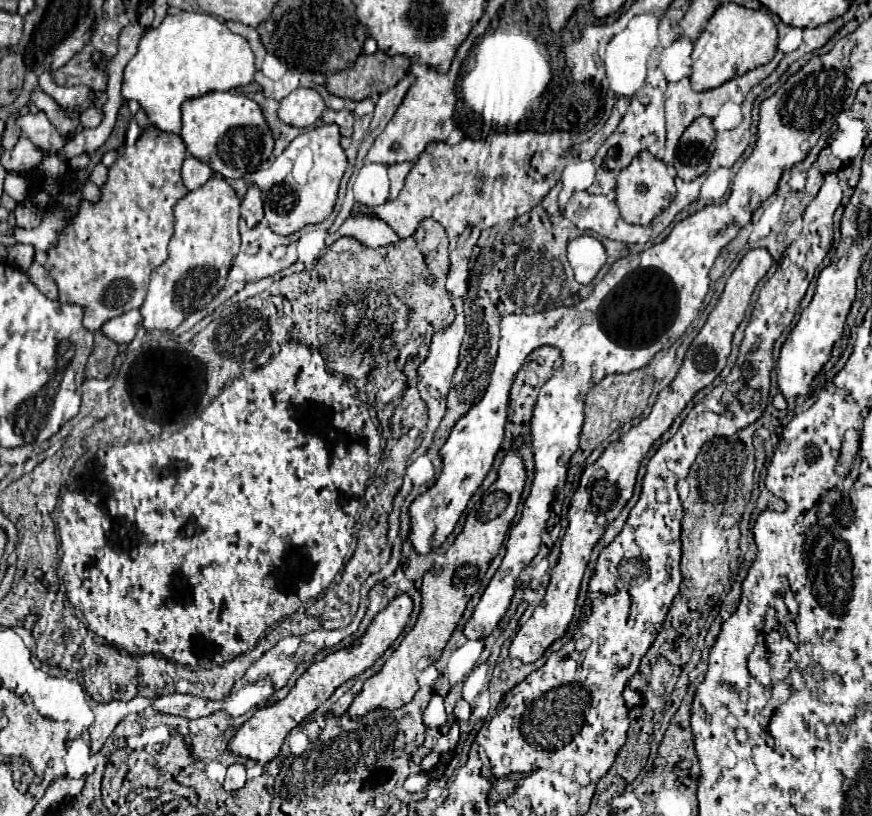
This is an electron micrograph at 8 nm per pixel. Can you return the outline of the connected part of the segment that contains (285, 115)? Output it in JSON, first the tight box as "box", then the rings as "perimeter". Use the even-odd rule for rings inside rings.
{"box":[278,88,324,128],"perimeter":[[[296,88],[280,102],[278,118],[290,126],[308,128],[322,116],[324,110],[324,100],[316,90]]]}

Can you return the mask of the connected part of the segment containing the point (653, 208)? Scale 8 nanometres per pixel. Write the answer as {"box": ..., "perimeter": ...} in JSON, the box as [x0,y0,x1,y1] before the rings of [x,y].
{"box":[616,152,676,224],"perimeter":[[[640,152],[638,156],[634,156],[632,164],[624,168],[618,176],[616,204],[620,208],[622,218],[628,224],[650,224],[672,202],[674,194],[676,194],[674,176],[668,170],[668,166],[650,152]]]}

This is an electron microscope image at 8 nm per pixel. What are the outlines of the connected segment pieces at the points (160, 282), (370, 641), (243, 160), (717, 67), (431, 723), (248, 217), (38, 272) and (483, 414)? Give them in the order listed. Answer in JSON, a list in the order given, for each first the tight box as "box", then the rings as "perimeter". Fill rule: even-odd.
[{"box":[140,178,240,330],"perimeter":[[[210,178],[198,190],[192,190],[184,198],[180,198],[174,206],[174,218],[176,220],[174,220],[174,234],[168,244],[168,260],[152,270],[148,294],[140,308],[146,330],[174,330],[192,312],[208,306],[212,302],[212,298],[224,288],[232,260],[240,250],[240,234],[238,234],[240,198],[236,196],[234,188],[224,178],[222,180]]]},{"box":[228,594,412,764],"perimeter":[[[402,594],[402,596],[396,596],[394,600],[390,600],[388,606],[374,616],[374,620],[368,626],[368,630],[364,632],[364,636],[358,638],[350,648],[342,648],[334,654],[328,654],[324,660],[310,664],[310,668],[290,688],[286,698],[282,698],[276,704],[268,704],[268,706],[258,708],[252,714],[252,718],[248,718],[238,728],[238,732],[232,736],[232,740],[228,742],[228,750],[236,756],[244,756],[244,758],[250,758],[250,760],[256,760],[256,762],[264,762],[264,764],[270,762],[280,752],[280,746],[282,746],[284,738],[288,736],[288,732],[294,726],[302,724],[306,720],[306,716],[310,712],[314,712],[320,704],[324,704],[340,684],[358,676],[366,668],[370,668],[392,646],[392,642],[404,630],[408,618],[410,618],[410,612],[412,612],[410,596]]]},{"box":[182,92,274,178],"perimeter":[[[208,92],[182,104],[182,132],[188,152],[224,178],[242,178],[264,168],[274,150],[272,132],[254,100],[234,92]]]},{"box":[690,4,778,92],"perimeter":[[[720,4],[710,16],[706,28],[694,42],[692,52],[692,74],[690,84],[694,90],[704,92],[728,82],[734,76],[742,76],[748,70],[754,70],[776,54],[778,32],[768,12],[764,10],[748,10],[738,4]]]},{"box":[422,694,446,728],"perimeter":[[[434,694],[422,714],[422,720],[428,728],[440,728],[446,724],[446,712],[444,712],[444,700],[440,694]]]},{"box":[242,184,264,228],"perimeter":[[[256,184],[250,186],[250,190],[246,192],[246,196],[244,196],[244,200],[242,200],[242,218],[246,220],[246,226],[248,226],[248,228],[256,226],[256,224],[264,218],[260,188],[258,188]]]},{"box":[28,262,58,300],"perimeter":[[[34,262],[30,266],[30,270],[28,270],[28,278],[34,282],[34,286],[38,286],[38,290],[42,290],[42,294],[46,294],[52,300],[58,298],[58,288],[56,288],[54,280],[50,278],[50,274],[46,272],[44,266],[40,266],[40,264]]]},{"box":[408,314,526,554],"perimeter":[[[518,314],[504,316],[500,322],[500,348],[498,348],[498,358],[496,358],[496,370],[492,370],[490,386],[484,398],[478,404],[474,404],[468,410],[468,414],[464,414],[454,424],[446,444],[440,450],[442,470],[440,470],[438,480],[424,494],[420,494],[408,508],[408,516],[410,516],[408,542],[418,554],[428,554],[444,544],[446,536],[450,536],[450,532],[454,530],[472,494],[478,490],[488,470],[492,468],[494,456],[502,444],[510,386],[524,358],[526,358],[526,322],[522,322]]]}]

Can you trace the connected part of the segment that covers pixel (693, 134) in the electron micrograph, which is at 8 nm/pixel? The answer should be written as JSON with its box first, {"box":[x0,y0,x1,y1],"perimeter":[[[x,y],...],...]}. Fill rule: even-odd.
{"box":[674,116,716,180],"perimeter":[[[706,116],[696,118],[680,136],[674,168],[682,180],[694,180],[708,170],[714,152],[714,136],[716,130],[712,126],[712,120]]]}

